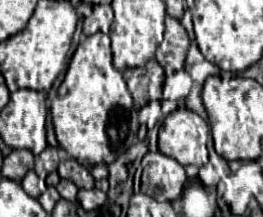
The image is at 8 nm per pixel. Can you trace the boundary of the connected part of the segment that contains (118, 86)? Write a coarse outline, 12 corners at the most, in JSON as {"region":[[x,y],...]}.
{"region":[[94,18],[51,103],[59,147],[85,167],[133,143],[137,111]]}

